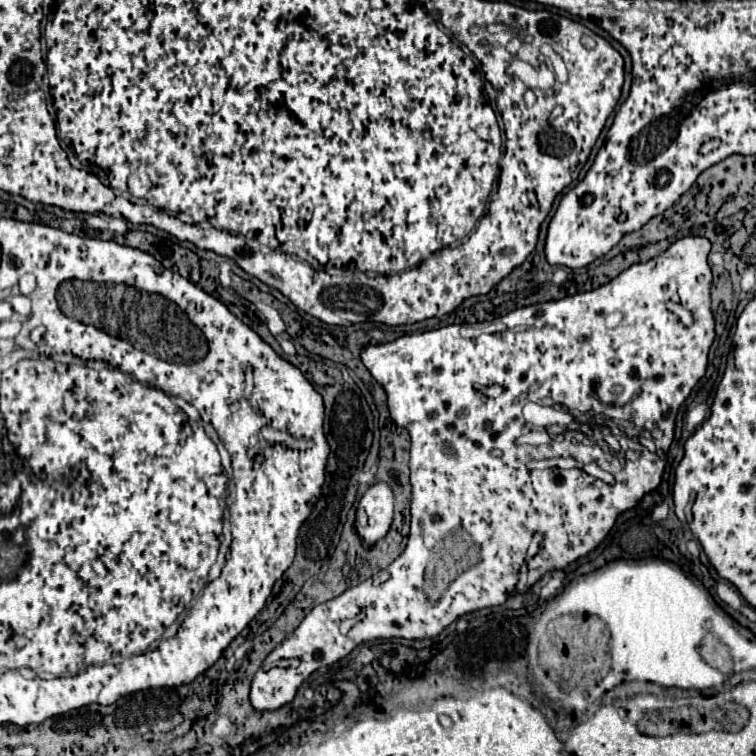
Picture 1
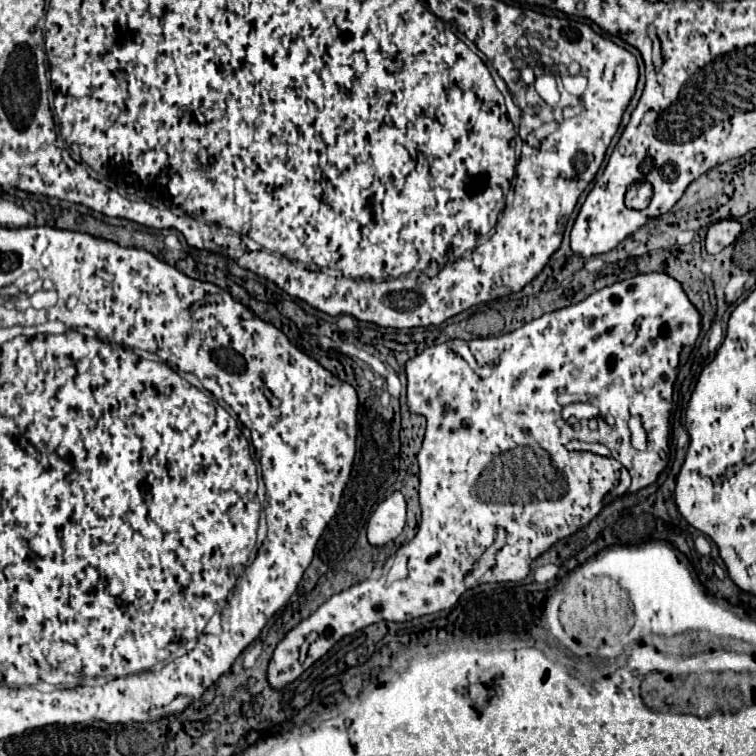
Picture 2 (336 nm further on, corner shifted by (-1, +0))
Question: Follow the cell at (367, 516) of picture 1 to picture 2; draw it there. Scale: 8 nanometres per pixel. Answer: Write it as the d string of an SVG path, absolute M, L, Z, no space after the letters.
M393 492L385 498L367 524L367 538L373 546L383 546L395 540L405 526L405 498L401 492Z

